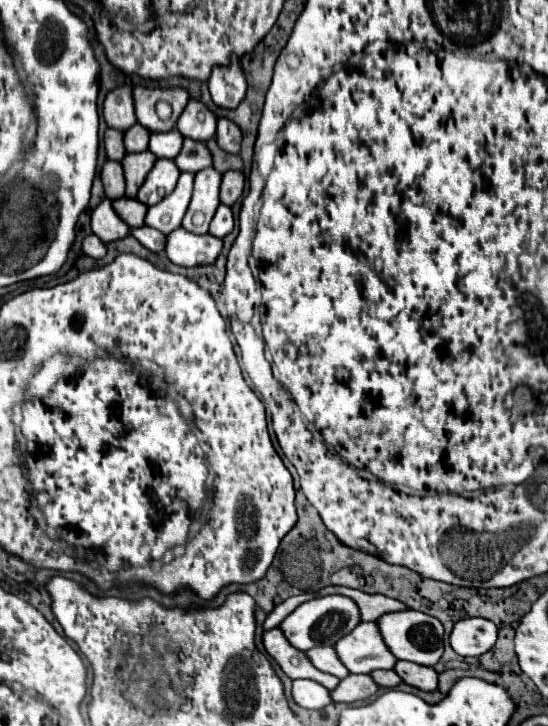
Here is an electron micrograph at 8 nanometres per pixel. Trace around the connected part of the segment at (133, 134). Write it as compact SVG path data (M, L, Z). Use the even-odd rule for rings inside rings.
M140 123L132 125L128 131L124 131L124 145L128 153L140 153L148 149L148 135L150 131L142 127Z

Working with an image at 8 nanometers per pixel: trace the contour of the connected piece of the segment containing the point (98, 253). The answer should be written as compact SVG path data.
M88 235L82 243L82 251L84 251L84 255L90 255L94 259L102 259L106 255L108 247L100 239L96 239L96 235Z

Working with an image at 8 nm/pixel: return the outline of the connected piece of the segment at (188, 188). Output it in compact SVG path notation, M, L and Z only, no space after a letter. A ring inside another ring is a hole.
M182 173L176 189L168 197L164 197L160 203L156 203L148 209L146 225L162 231L164 235L178 229L182 223L182 217L188 209L188 203L192 197L192 187L194 187L194 173Z

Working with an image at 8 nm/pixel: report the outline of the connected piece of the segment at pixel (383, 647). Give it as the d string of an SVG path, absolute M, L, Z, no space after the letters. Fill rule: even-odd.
M376 623L358 625L352 633L340 639L334 645L334 649L350 673L372 673L376 669L392 669L398 663L398 659L392 657L392 651L388 651L388 645L384 643L384 637L380 635L380 629L376 627Z

